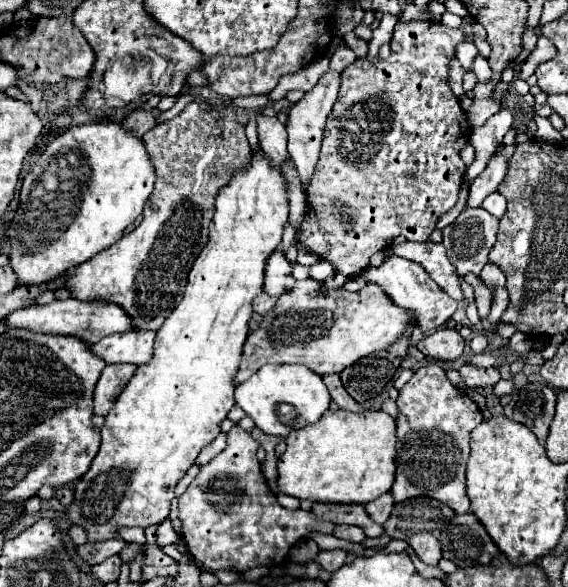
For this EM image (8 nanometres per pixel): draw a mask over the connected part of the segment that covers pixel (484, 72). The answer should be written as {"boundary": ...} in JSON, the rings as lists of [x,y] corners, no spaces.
{"boundary":[[[478,54],[478,56],[474,58],[472,72],[474,72],[474,76],[476,76],[480,82],[488,82],[488,80],[490,80],[490,66],[488,66],[488,60],[486,60],[482,54]]]}

